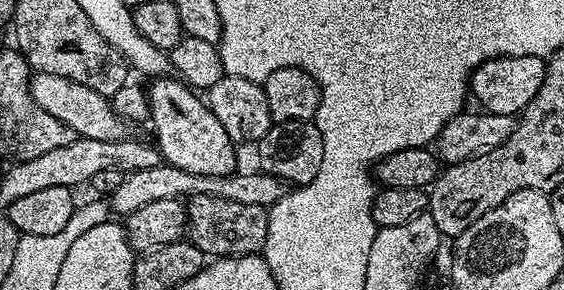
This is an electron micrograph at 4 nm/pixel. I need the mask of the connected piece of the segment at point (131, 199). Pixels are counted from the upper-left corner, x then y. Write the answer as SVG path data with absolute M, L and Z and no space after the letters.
M162 161L159 166L153 168L141 168L132 170L123 175L121 184L117 190L109 196L109 206L120 216L126 216L137 212L137 208L145 208L145 204L153 204L156 200L173 200L174 198L186 200L193 194L205 196L221 196L225 200L237 200L237 204L257 204L258 206L270 206L277 200L281 200L285 193L285 184L277 176L254 172L255 174L226 174L225 176L197 176L185 172L185 168L170 166Z

